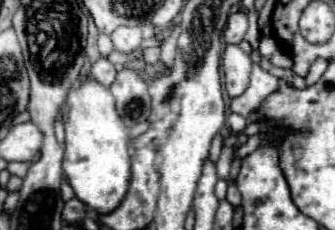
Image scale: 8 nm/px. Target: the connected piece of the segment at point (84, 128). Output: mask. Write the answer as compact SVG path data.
M86 78L68 94L62 120L65 128L63 169L68 184L80 202L98 214L110 214L110 210L120 206L130 186L130 138L128 128L114 108L114 96L102 84Z

